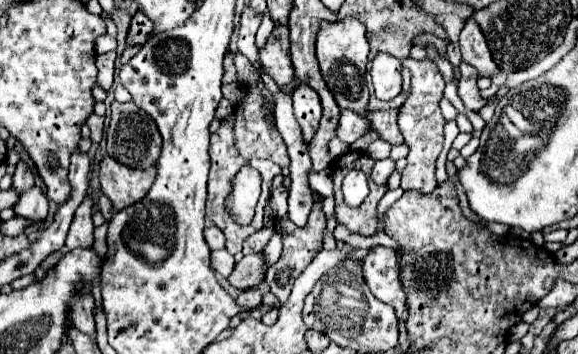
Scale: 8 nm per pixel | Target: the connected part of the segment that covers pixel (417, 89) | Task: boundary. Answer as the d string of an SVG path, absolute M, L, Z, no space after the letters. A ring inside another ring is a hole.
M412 57L402 61L404 67L410 69L412 73L412 91L408 95L408 99L404 101L404 105L398 111L398 127L404 135L406 145L410 147L408 153L408 165L402 171L402 189L404 191L420 191L420 193L432 193L438 183L434 177L434 169L436 169L436 159L444 147L444 125L446 119L440 113L438 101L444 95L444 75L440 73L440 69L436 67L436 63L432 63L430 59L424 61L416 61Z

